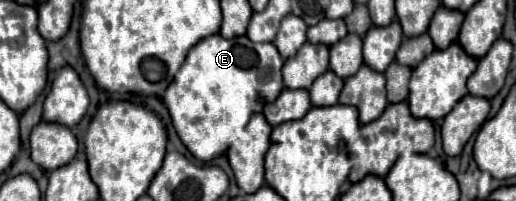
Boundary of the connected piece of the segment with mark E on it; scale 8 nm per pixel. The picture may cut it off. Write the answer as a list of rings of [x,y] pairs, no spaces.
[[[211,35],[199,41],[193,49],[189,49],[185,63],[181,65],[181,69],[177,71],[177,77],[169,83],[163,95],[163,103],[169,109],[169,115],[179,139],[195,159],[207,163],[219,155],[227,157],[227,149],[247,133],[245,127],[251,115],[261,111],[257,103],[257,95],[263,95],[265,101],[275,101],[283,91],[281,67],[283,67],[283,59],[277,53],[277,47],[273,43],[253,43],[247,37],[223,39],[221,35]]]

